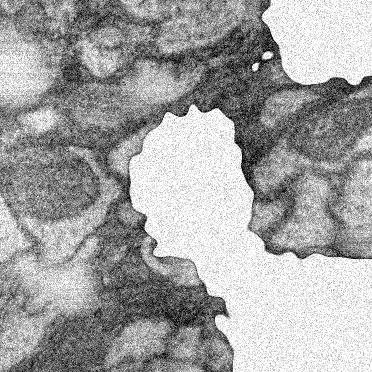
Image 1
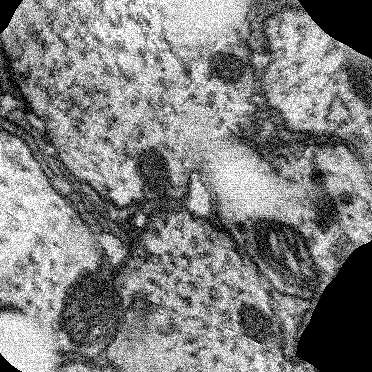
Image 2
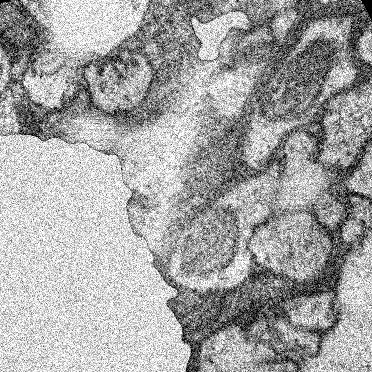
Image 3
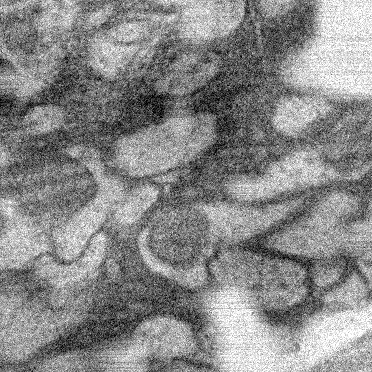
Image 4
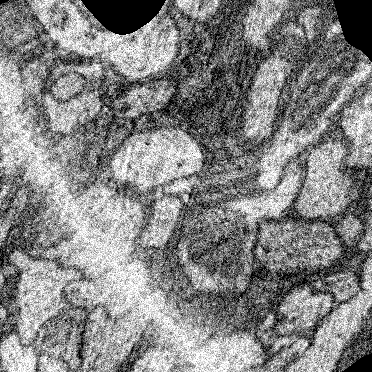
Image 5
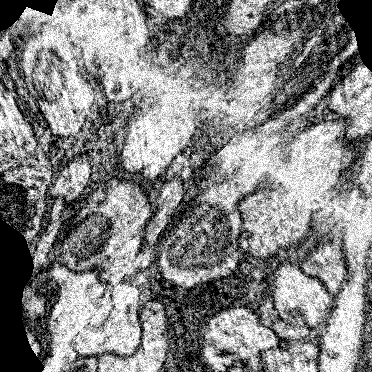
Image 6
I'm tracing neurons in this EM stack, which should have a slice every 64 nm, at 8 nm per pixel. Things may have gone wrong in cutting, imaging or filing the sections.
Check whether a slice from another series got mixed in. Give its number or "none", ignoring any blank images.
2

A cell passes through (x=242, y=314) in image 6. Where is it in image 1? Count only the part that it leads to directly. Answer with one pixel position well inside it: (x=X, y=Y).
(x=140, y=339)

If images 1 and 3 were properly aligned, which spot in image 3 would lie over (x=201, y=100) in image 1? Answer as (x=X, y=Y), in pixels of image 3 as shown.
(x=163, y=96)

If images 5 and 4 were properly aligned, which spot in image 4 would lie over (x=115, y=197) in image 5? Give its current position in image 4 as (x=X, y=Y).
(x=110, y=169)

